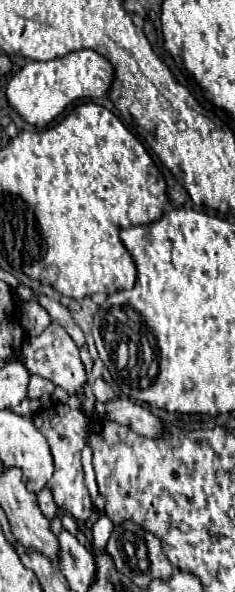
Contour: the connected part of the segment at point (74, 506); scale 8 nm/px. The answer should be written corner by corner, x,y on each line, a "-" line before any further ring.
56,403
54,407
48,407
48,409
40,411
34,417
34,423
38,425
38,429
48,439
48,445
50,445
50,451
52,451
52,457
54,457
54,475
46,485
52,491
54,503
60,509
72,513
74,519
88,521
94,505
92,505
88,489
84,485
84,471
82,471
82,461
80,461
80,453
82,453
82,449
86,445
84,413
80,409
70,409
68,405

